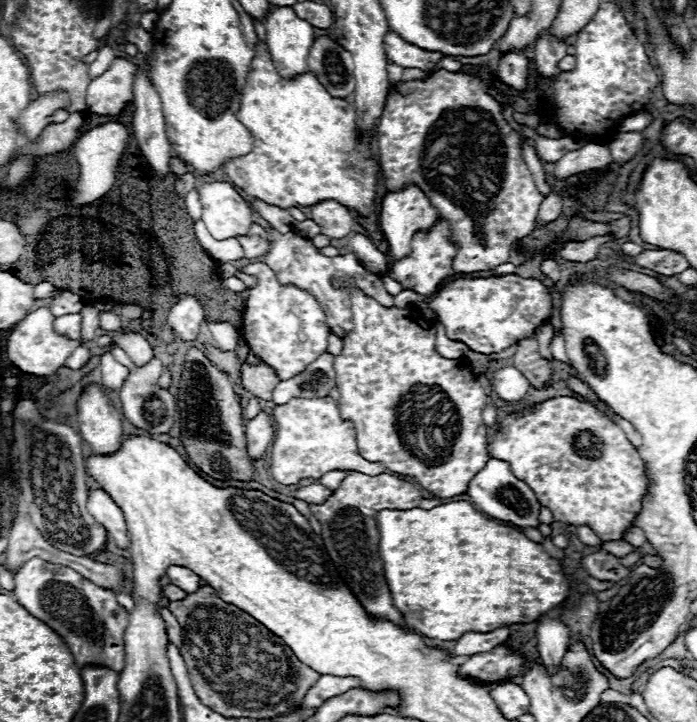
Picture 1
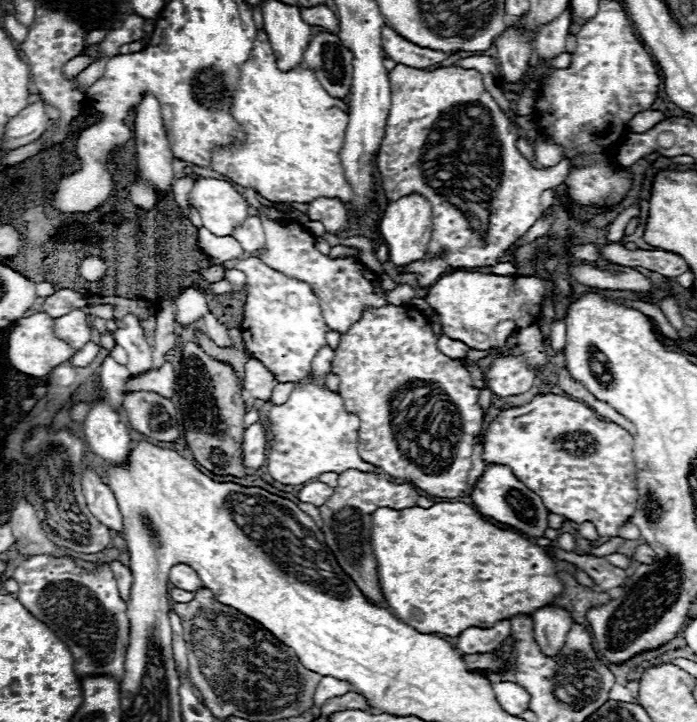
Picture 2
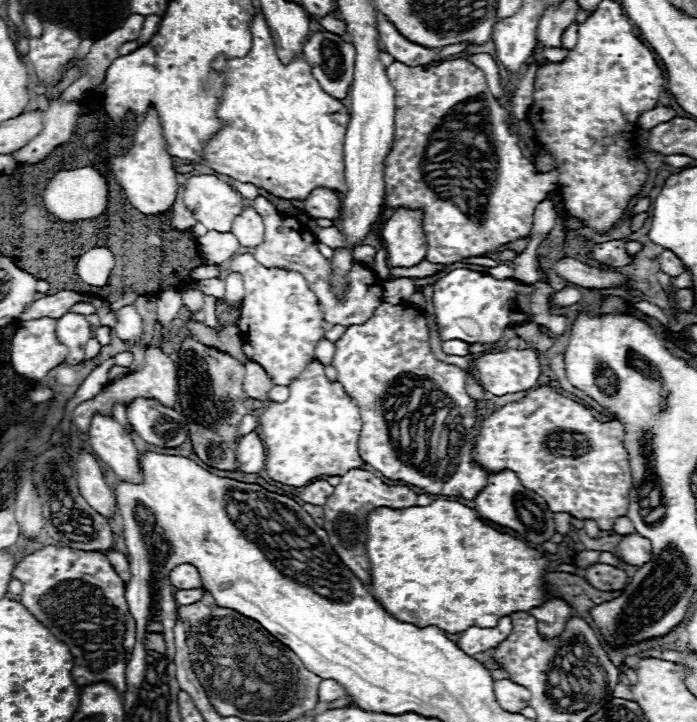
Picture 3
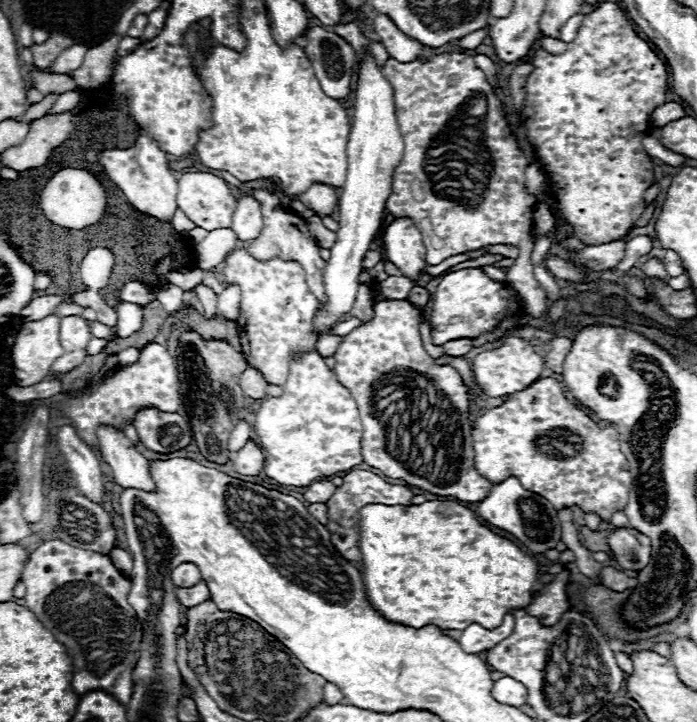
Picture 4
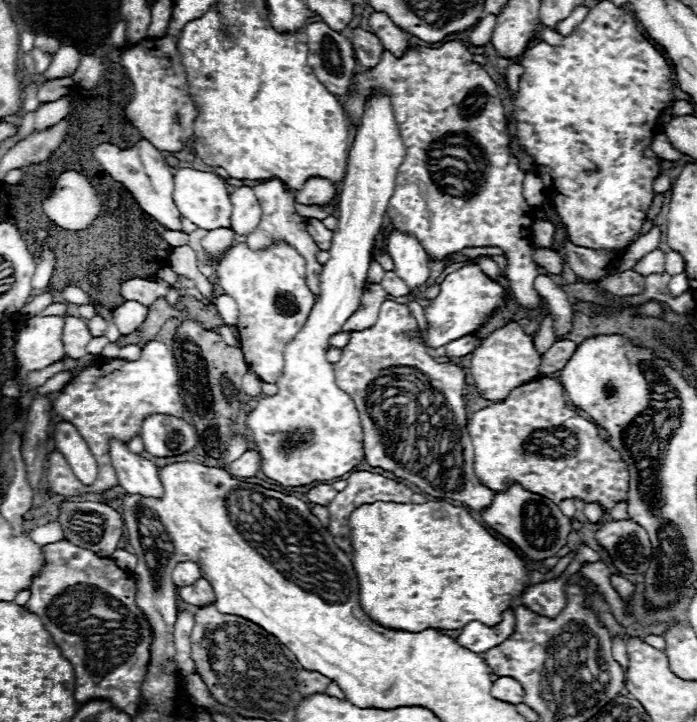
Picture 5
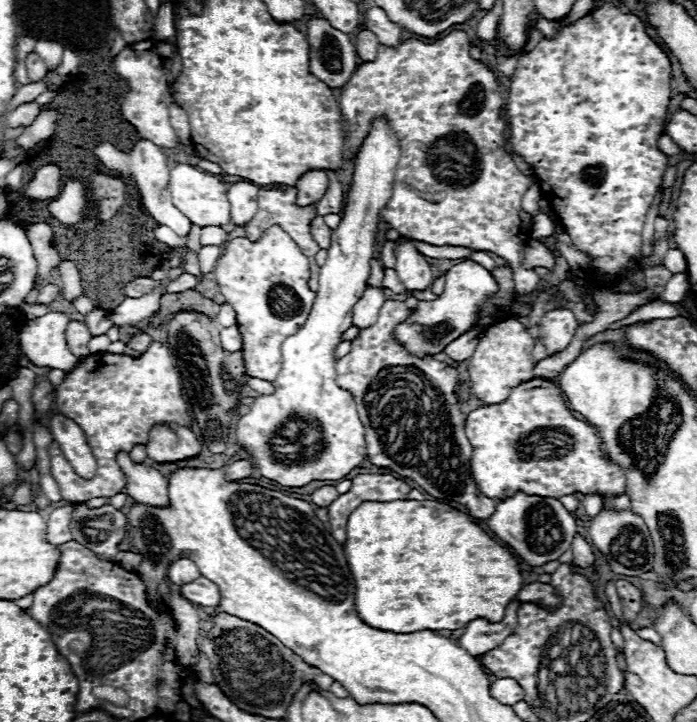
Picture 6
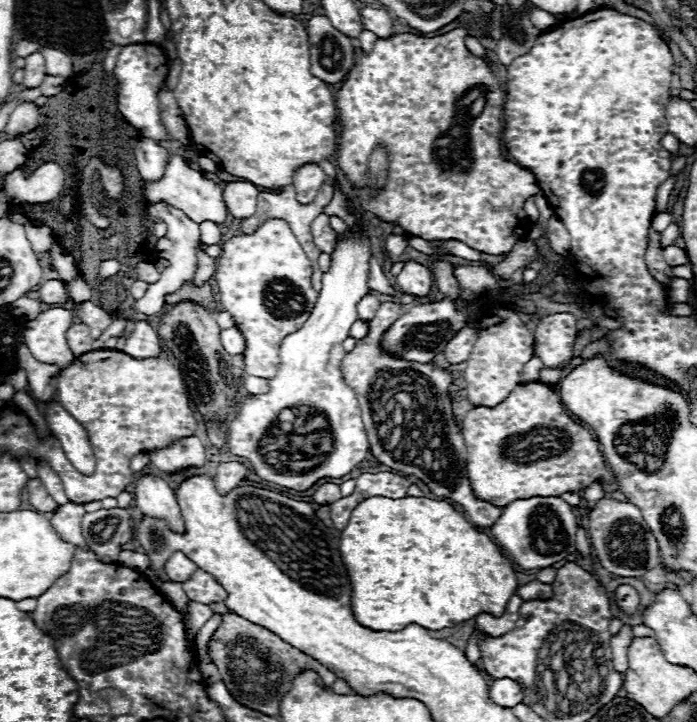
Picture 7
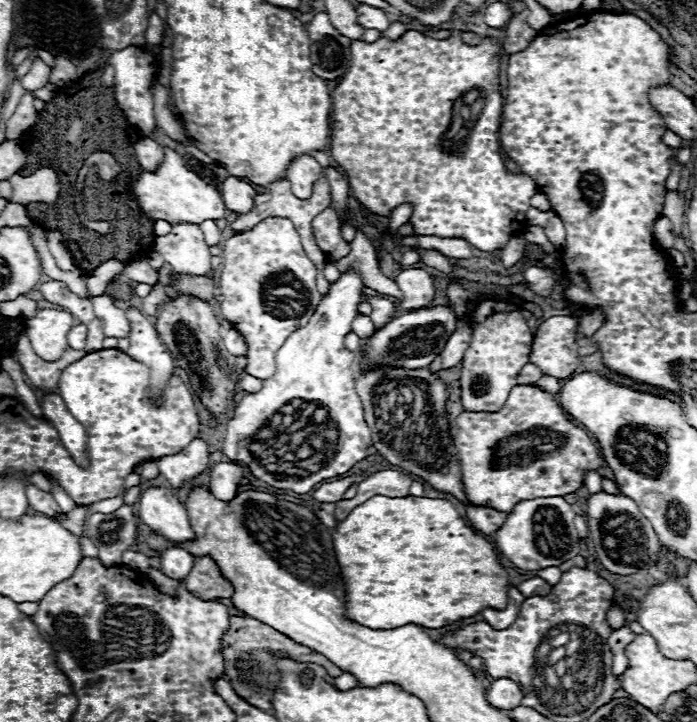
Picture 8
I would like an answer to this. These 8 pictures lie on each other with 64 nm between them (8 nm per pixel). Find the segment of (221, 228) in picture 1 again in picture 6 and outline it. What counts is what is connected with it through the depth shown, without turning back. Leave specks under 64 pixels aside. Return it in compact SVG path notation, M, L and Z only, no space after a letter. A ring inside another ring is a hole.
M176 162L170 170L168 188L172 192L172 204L196 226L224 226L230 222L230 202L226 198L226 186L216 176Z

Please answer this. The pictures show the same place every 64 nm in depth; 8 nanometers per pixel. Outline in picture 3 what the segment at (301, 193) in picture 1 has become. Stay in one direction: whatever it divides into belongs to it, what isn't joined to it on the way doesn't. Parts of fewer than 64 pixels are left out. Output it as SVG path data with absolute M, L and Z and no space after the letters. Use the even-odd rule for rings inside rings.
M256 12L252 16L250 34L252 48L244 58L226 60L224 54L220 54L212 62L212 70L224 72L226 76L222 102L216 110L216 114L224 122L224 128L206 142L202 152L204 164L240 182L250 182L254 186L266 188L274 196L286 200L302 200L320 186L344 194L344 138L350 122L348 108L320 88L318 80L312 76L312 66L304 60L304 56L298 56L288 64L280 62L262 12Z

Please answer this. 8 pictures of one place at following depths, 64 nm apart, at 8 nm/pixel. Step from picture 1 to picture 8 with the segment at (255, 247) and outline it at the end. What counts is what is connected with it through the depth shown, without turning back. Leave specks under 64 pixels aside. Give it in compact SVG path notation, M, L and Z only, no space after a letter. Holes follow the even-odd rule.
M228 176L222 182L220 194L222 194L222 200L228 210L232 210L236 214L244 214L244 212L252 210L254 196L258 192L254 190L254 186L248 180L242 180L238 176Z

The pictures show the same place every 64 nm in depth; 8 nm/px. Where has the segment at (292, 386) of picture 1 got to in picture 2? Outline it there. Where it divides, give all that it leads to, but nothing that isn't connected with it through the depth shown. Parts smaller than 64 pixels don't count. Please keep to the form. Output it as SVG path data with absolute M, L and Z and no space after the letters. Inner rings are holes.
M328 344L324 348L320 348L320 352L314 356L314 360L312 360L312 372L316 374L316 378L320 378L320 382L324 382L324 376L332 370L330 368L332 358L334 358L334 350ZM286 382L286 384L276 384L274 390L272 390L272 396L270 396L270 402L272 404L284 404L292 392L292 382Z

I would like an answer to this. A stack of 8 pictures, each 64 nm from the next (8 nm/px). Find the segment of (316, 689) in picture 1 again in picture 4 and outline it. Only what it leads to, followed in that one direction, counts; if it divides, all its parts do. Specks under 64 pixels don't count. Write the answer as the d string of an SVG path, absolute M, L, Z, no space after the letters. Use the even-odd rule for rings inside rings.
M326 682L324 684L324 700L328 702L328 704L336 704L336 702L340 702L344 698L344 694L342 694L342 690L336 686L336 684L332 684L332 682Z

